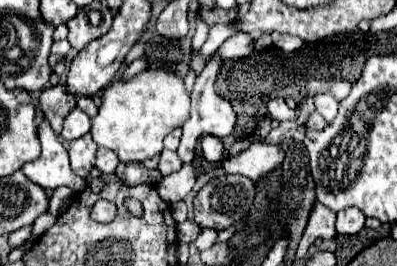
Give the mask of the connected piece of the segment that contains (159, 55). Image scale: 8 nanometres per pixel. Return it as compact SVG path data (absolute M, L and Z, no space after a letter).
M191 25L189 33L183 39L165 39L163 35L153 37L145 43L143 57L147 59L147 69L163 69L185 77L191 61L191 41L195 33L195 25Z

